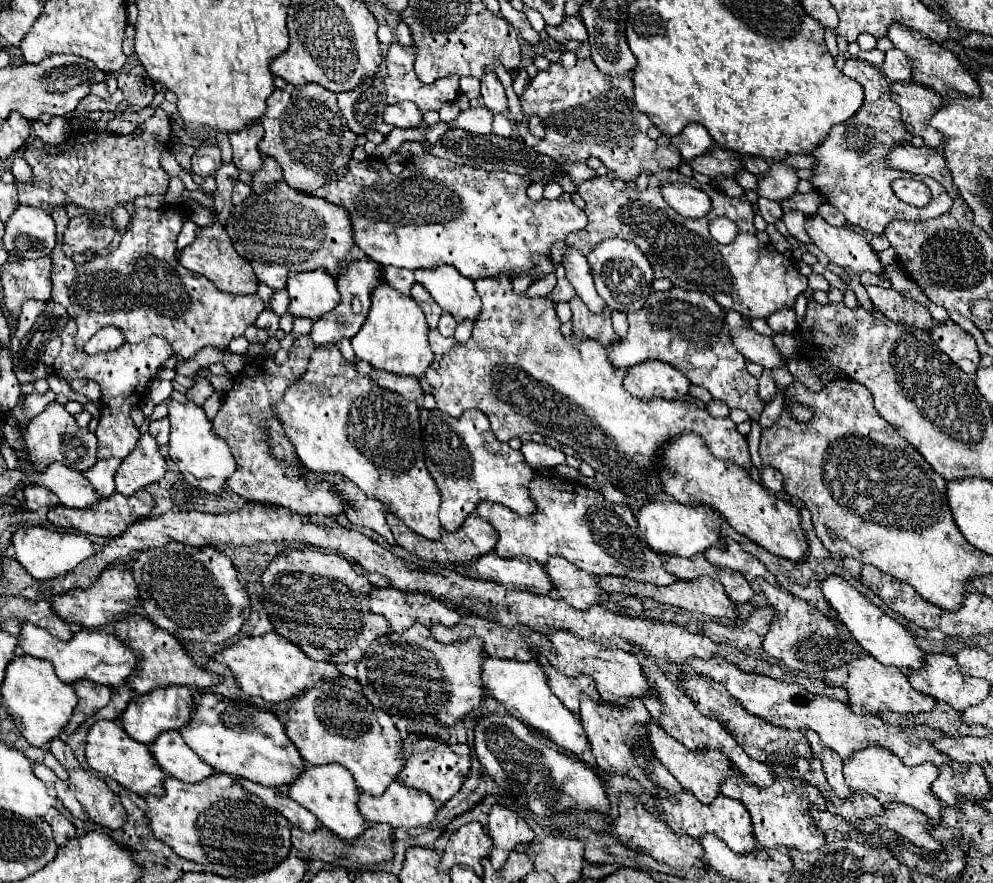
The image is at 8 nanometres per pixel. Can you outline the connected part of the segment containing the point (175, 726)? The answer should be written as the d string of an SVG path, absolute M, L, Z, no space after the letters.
M169 686L169 688L157 688L149 694L137 696L129 706L125 708L121 716L123 730L141 744L151 744L155 738L167 730L181 732L193 718L195 712L195 696L187 686Z

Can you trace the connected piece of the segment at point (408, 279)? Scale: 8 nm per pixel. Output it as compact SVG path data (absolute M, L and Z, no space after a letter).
M385 266L383 270L385 270L385 282L387 282L391 288L399 290L401 294L409 296L409 290L411 290L411 286L413 286L413 282L415 282L415 280L413 280L413 272L403 270L403 268L393 268L393 266Z

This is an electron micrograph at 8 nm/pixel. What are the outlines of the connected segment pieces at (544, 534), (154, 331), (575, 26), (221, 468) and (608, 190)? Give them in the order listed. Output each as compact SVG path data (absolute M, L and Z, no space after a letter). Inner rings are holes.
M535 476L531 480L531 498L537 500L537 512L527 518L521 518L513 510L493 502L485 502L477 508L477 514L499 534L495 548L497 556L527 556L539 564L545 564L545 560L551 556L561 556L597 578L623 576L657 586L667 586L677 580L677 576L665 572L663 556L653 552L639 538L637 520L629 506L617 506L601 492L559 476L555 476L555 482L545 476Z
M71 202L55 206L51 212L57 224L57 246L51 252L51 300L63 304L75 320L75 344L79 350L85 348L87 340L97 330L115 326L129 344L139 344L149 336L161 336L171 344L175 354L181 354L187 360L205 346L227 348L231 338L243 336L245 328L255 324L257 316L265 310L265 304L257 294L233 296L217 292L203 276L183 274L183 266L175 258L175 240L187 218L181 206L163 206L159 210L135 208L129 228L115 250L93 262L75 264L61 252L63 230L69 222L65 208L69 204Z
M565 18L565 24L557 26L557 28L545 28L547 34L559 42L561 46L565 46L567 42L587 42L587 32L585 32L585 26L581 24L581 20L577 18Z
M171 402L169 404L169 420L171 420L171 436L169 436L169 458L177 464L179 472L187 480L187 484L219 496L223 492L223 486L227 478L235 472L235 460L229 452L229 446L225 440L221 440L213 428L211 422L205 418L205 412L197 408L193 402Z
M661 172L661 176L651 176L649 186L643 192L629 186L617 190L607 176L595 176L583 182L577 192L585 200L585 214L589 222L583 230L569 234L565 244L579 250L583 256L587 256L595 244L605 238L633 240L645 252L645 256L649 256L655 278L667 278L683 290L709 294L725 310L735 310L743 318L767 320L777 310L793 308L797 296L807 290L807 278L799 274L795 264L779 254L771 244L757 240L753 208L745 196L725 196L715 186L699 184L681 172ZM673 182L691 182L693 188L707 188L707 196L711 198L711 212L699 220L679 216L661 196L661 184ZM719 216L727 216L739 228L735 240L725 246L715 242L709 234L709 222Z

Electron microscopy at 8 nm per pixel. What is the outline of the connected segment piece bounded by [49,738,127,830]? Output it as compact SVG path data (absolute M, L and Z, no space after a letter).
M55 740L49 744L49 752L61 762L61 766L67 770L69 774L69 780L67 780L67 790L59 792L59 798L61 802L65 804L65 808L75 816L75 818L81 818L81 820L87 820L87 822L95 822L99 826L105 826L109 830L119 830L125 820L127 820L127 814L125 814L125 808L119 800L119 796L115 798L115 794L109 790L109 786L105 784L103 778L87 772L81 768L81 764L77 762L77 758L73 756L71 748L63 742L63 740Z

